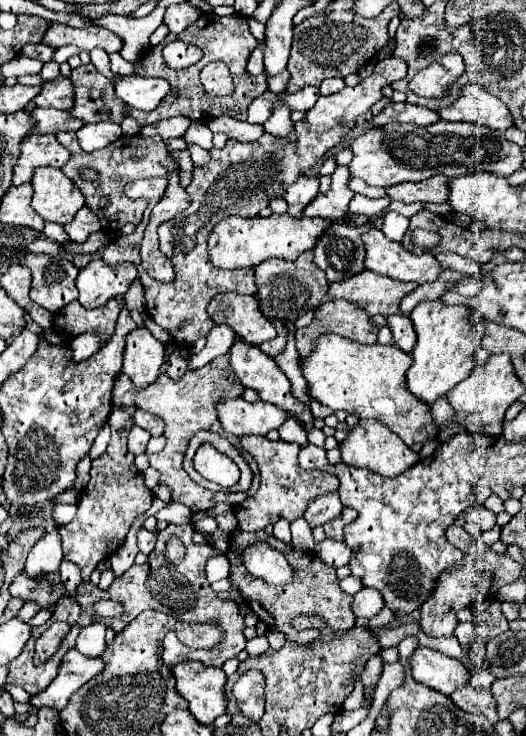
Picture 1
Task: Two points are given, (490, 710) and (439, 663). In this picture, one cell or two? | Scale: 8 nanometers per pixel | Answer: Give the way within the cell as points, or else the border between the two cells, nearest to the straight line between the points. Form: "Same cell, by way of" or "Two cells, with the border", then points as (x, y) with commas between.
Two cells, with the border (450, 697), (450, 694), (453, 694), (457, 689), (460, 689), (460, 686), (464, 687), (465, 685), (467, 685), (467, 683), (469, 683)

